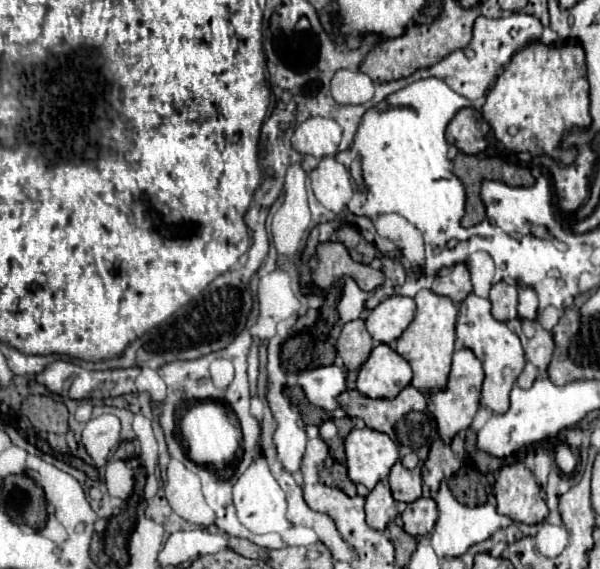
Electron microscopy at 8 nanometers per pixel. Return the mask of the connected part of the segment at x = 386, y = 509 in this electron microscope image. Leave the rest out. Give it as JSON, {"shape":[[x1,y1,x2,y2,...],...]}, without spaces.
{"shape":[[377,483,377,487,369,491,369,495,365,497,365,513,367,525,375,531,387,529,387,525,399,517,397,503,387,483]]}

